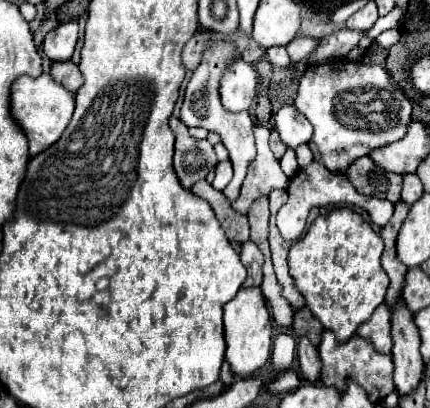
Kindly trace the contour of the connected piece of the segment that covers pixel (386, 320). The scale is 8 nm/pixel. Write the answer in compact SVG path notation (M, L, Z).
M381 304L369 320L365 320L359 328L357 334L373 342L375 350L381 354L391 354L393 340L391 340L391 310L389 306Z

